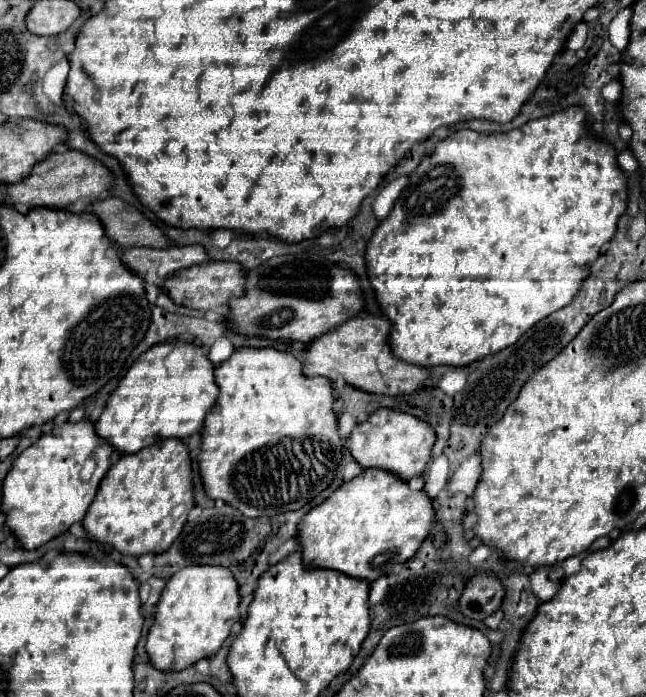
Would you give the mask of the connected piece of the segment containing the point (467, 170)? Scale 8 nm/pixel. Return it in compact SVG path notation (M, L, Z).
M571 106L557 114L531 120L521 128L515 128L505 134L485 136L473 130L453 132L445 140L437 142L437 146L427 156L423 156L421 164L409 174L409 182L401 190L397 202L393 204L393 210L375 228L365 248L365 264L371 288L375 290L375 298L379 302L381 312L391 322L391 334L387 342L395 358L423 368L439 364L467 366L475 360L483 360L489 354L497 354L499 350L511 346L513 342L517 342L521 334L533 328L539 320L567 306L577 296L583 280L587 278L587 268L597 260L599 248L613 238L617 230L617 220L627 206L625 174L617 166L615 150L605 142L597 142L595 138L581 138L583 132L585 132L585 112L577 106Z

